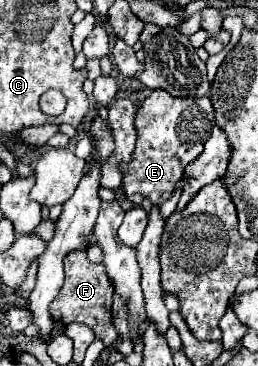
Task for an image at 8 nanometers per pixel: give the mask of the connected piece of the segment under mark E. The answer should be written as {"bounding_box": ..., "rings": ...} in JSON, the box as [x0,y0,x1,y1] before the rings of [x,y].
{"bounding_box":[119,89,215,205],"rings":[[[155,89],[143,101],[135,117],[137,145],[131,161],[127,165],[119,165],[125,197],[135,205],[143,199],[149,199],[151,203],[167,201],[183,177],[183,169],[201,155],[205,141],[211,137],[211,129],[215,125],[213,115],[215,111],[209,97],[177,99],[163,89]]]}

